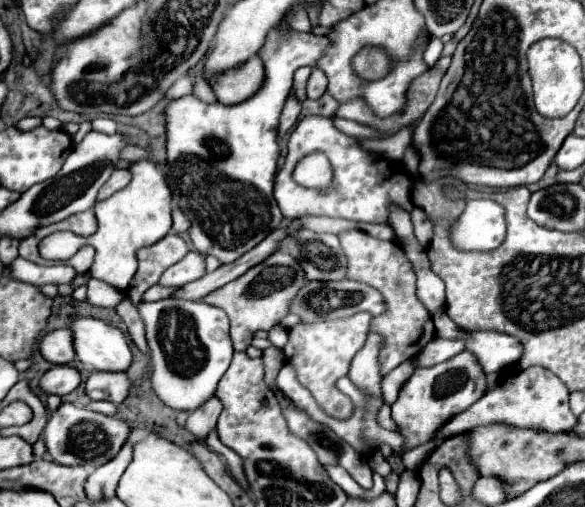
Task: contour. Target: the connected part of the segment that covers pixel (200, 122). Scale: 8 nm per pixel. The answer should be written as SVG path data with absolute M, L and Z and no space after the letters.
M272 29L264 47L260 49L260 59L266 69L264 85L252 99L238 105L222 105L222 103L202 103L194 95L186 95L174 99L166 107L166 149L168 163L164 165L164 173L168 185L172 187L172 207L180 207L190 219L192 245L202 255L214 255L220 263L232 263L252 247L256 247L268 233L272 233L282 223L282 211L272 195L274 175L278 171L278 121L282 107L290 95L292 75L302 65L316 65L324 51L330 47L326 37L316 37L310 33L292 31L288 39L280 35L280 31Z

